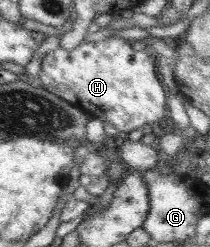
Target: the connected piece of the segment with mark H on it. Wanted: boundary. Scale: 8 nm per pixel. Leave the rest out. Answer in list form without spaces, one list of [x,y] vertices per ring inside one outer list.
[[[110,37],[109,39],[92,39],[82,41],[74,50],[64,50],[62,47],[57,48],[54,51],[50,51],[43,57],[41,61],[41,71],[38,78],[42,81],[42,88],[48,92],[54,93],[56,96],[59,96],[62,100],[69,102],[72,106],[82,109],[91,117],[99,118],[101,121],[109,122],[112,126],[115,126],[116,129],[120,132],[130,133],[132,130],[142,129],[144,124],[153,124],[157,120],[162,120],[164,114],[166,114],[167,109],[167,97],[168,91],[164,88],[163,83],[160,83],[160,80],[157,76],[157,57],[148,50],[138,51],[134,50],[131,42],[127,41],[122,37]]]

